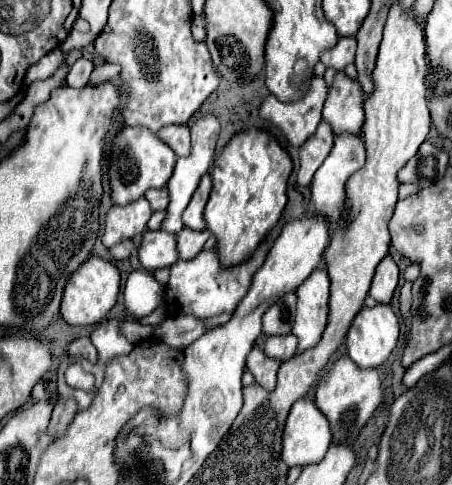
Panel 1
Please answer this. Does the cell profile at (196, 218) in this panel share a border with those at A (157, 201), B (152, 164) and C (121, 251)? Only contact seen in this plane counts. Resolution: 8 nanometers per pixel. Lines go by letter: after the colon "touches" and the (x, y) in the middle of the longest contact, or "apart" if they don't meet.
A: apart
B: apart
C: apart

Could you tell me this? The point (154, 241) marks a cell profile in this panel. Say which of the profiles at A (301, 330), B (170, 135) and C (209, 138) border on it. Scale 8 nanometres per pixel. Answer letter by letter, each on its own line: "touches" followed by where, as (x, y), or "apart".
A: apart
B: apart
C: touches (168, 231)

